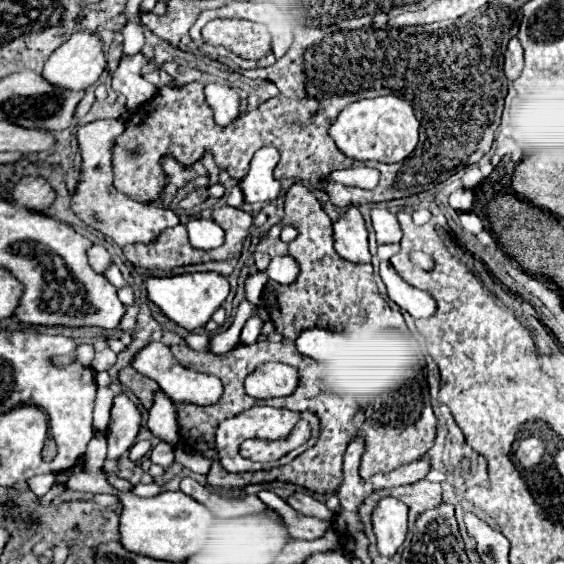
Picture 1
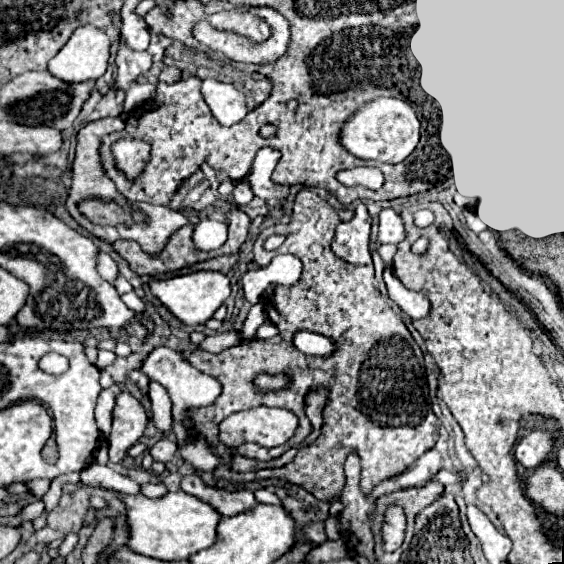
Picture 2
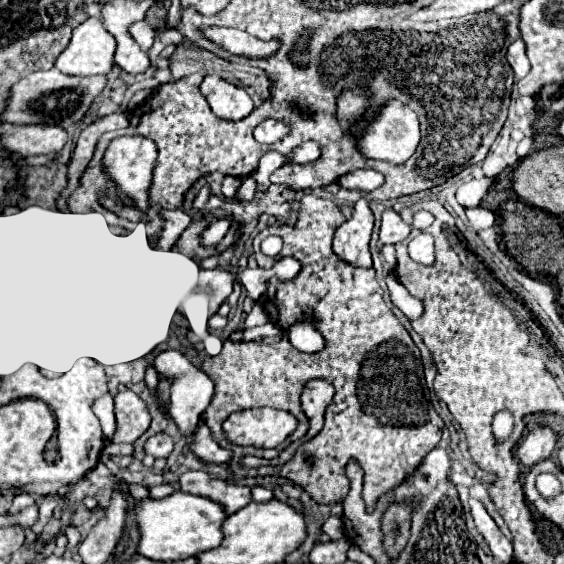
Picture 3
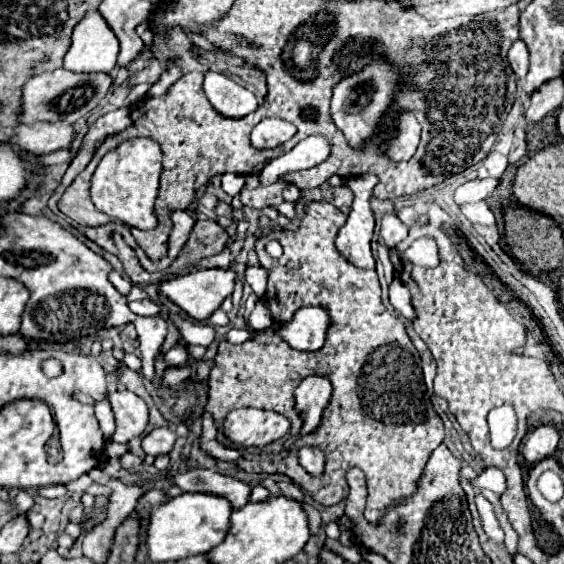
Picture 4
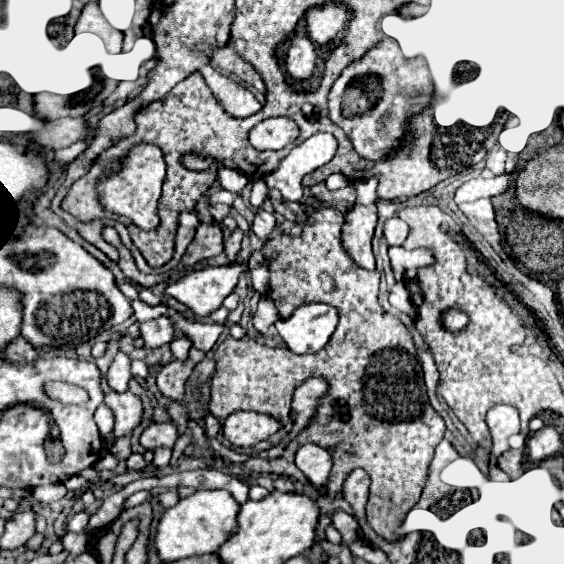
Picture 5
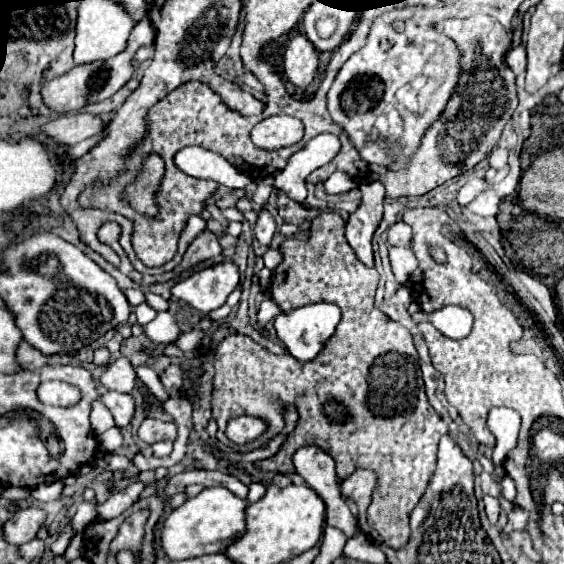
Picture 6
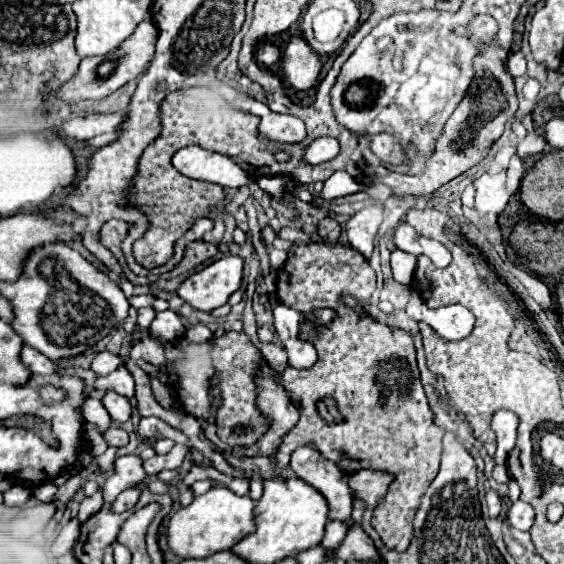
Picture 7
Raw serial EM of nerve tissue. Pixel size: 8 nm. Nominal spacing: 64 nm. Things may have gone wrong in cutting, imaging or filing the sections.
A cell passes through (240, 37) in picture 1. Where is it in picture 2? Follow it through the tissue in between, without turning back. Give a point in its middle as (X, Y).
(241, 23)

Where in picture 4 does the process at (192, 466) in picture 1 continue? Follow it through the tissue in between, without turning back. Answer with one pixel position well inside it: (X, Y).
(209, 442)

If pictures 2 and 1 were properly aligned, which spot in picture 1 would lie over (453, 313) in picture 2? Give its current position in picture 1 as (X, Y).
(453, 313)

